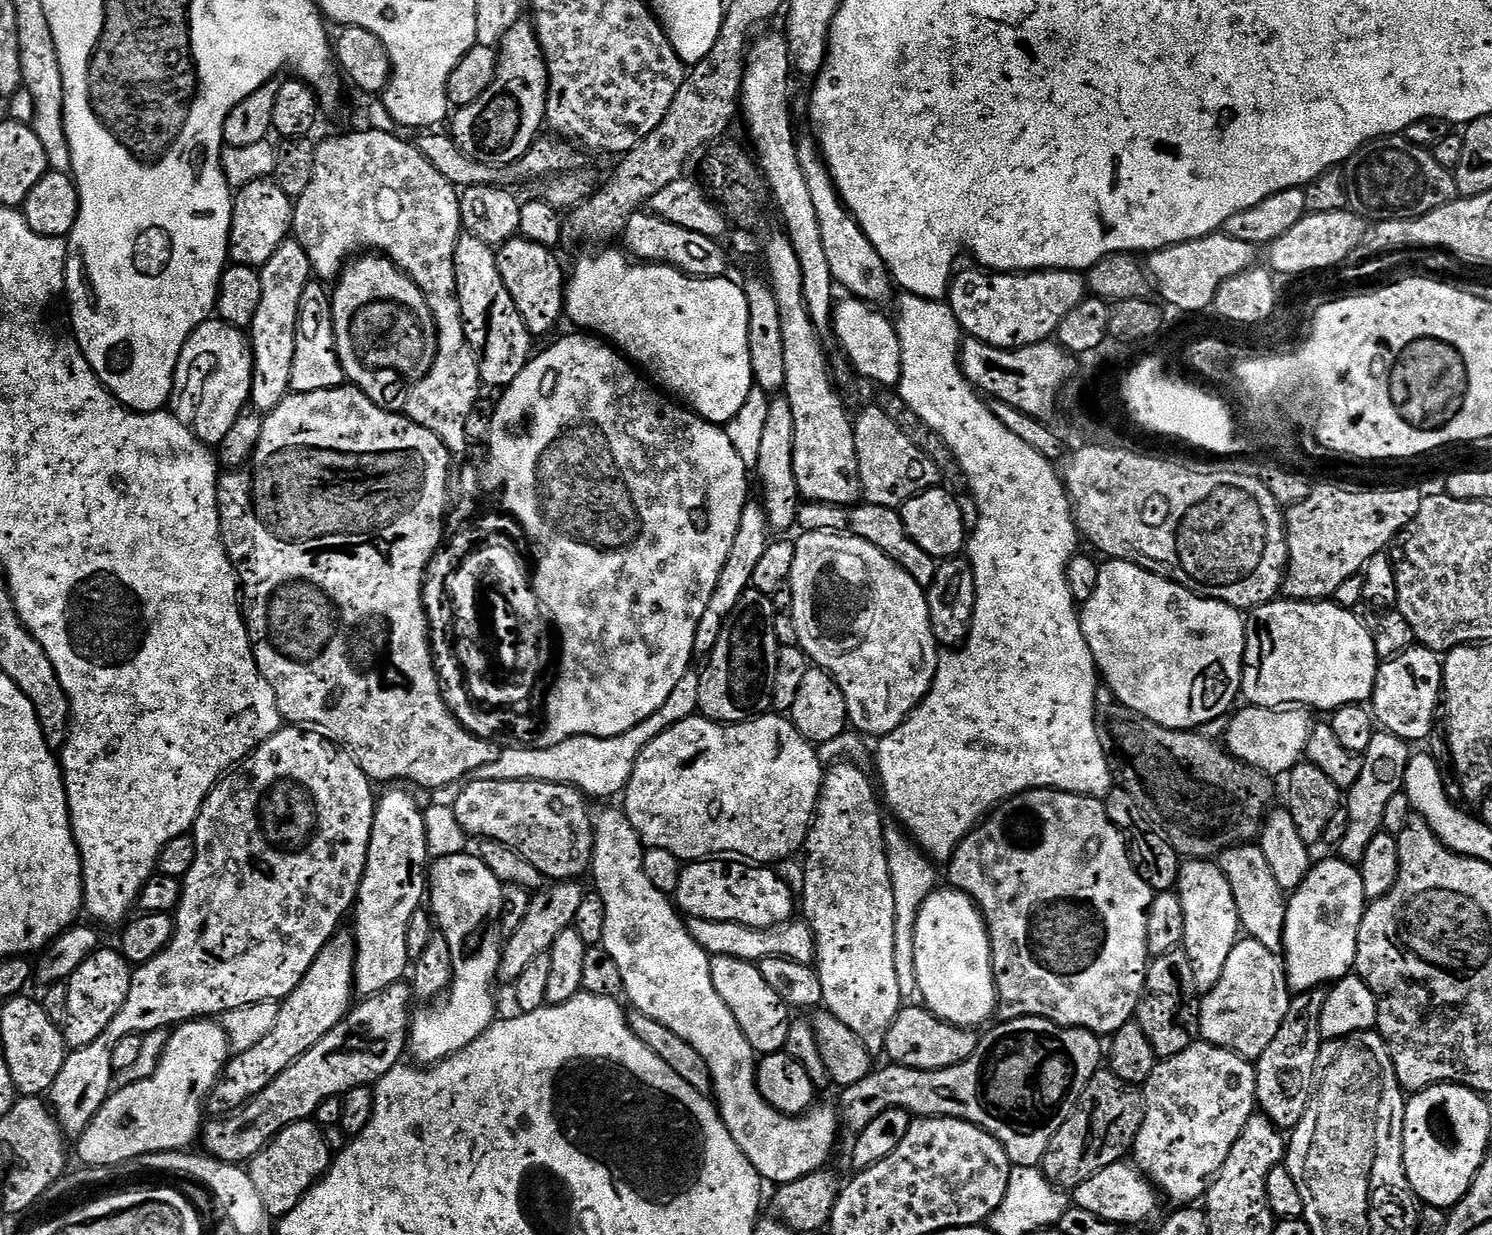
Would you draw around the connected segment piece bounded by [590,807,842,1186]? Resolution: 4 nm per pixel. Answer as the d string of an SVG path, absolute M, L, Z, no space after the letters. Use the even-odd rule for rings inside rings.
M619 807L608 808L605 812L597 811L594 816L596 841L592 847L592 866L590 876L596 879L595 891L599 893L605 904L605 932L602 947L618 964L624 983L623 995L632 1003L637 1012L654 1018L654 1022L662 1022L669 1030L674 1030L678 1038L690 1042L702 1058L706 1058L706 1066L710 1066L714 1100L724 1124L730 1130L734 1142L750 1158L754 1170L760 1175L761 1181L772 1183L772 1186L789 1184L812 1172L819 1172L832 1156L836 1148L836 1135L842 1132L842 1120L837 1109L813 1106L803 1116L787 1116L774 1106L770 1106L762 1098L756 1085L756 1066L758 1054L746 1042L746 1034L734 1022L734 1014L726 1010L726 1002L718 998L718 990L714 990L714 982L710 979L710 957L708 953L694 942L688 932L686 920L678 911L675 903L662 894L662 890L654 890L650 878L646 878L644 869L644 843L630 826L627 816Z

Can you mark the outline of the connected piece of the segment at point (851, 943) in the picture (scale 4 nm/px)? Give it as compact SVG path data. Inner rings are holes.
M836 762L831 765L825 771L824 774L824 785L822 786L822 790L820 791L820 801L818 802L818 806L816 807L816 819L812 821L812 828L808 831L808 840L804 843L802 852L803 855L808 855L808 857L804 860L804 916L803 919L808 923L810 926L810 930L814 934L814 938L816 939L816 958L814 961L814 967L818 975L822 978L822 994L824 995L824 1003L823 1007L827 1009L827 1011L832 1013L834 1018L838 1018L842 1021L843 1024L846 1026L850 1026L850 1030L854 1030L854 1034L858 1034L858 1038L860 1041L864 1043L864 1048L867 1052L873 1054L880 1054L884 1052L884 1043L886 1042L886 1036L890 1034L890 1026L894 1022L894 1018L900 1013L902 1007L902 999L899 994L898 988L898 977L897 971L895 970L894 966L894 932L895 932L895 904L894 904L894 890L891 886L891 872L890 866L888 865L888 856L887 856L887 847L884 845L884 834L886 829L885 822L883 823L880 821L880 808L882 812L882 804L881 801L878 799L878 788L877 785L868 778L867 774L860 769L861 765L856 762Z

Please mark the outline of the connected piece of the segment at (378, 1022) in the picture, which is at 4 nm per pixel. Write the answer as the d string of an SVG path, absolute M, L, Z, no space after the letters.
M404 982L391 984L386 990L361 999L343 1022L334 1026L326 1038L314 1042L302 1058L282 1070L262 1094L238 1112L209 1119L202 1128L203 1151L223 1163L247 1165L286 1126L299 1120L312 1120L326 1098L375 1085L405 1059L410 1044L408 1003L413 1000L413 989Z

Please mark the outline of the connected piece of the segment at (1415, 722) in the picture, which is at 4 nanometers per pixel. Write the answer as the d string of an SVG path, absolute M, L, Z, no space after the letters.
M1423 646L1407 648L1405 652L1400 652L1392 659L1383 661L1376 670L1376 681L1370 701L1370 708L1377 725L1385 732L1393 732L1395 736L1413 738L1412 736L1418 735L1424 728L1424 719L1441 703L1443 683L1444 665L1441 653L1431 652Z

